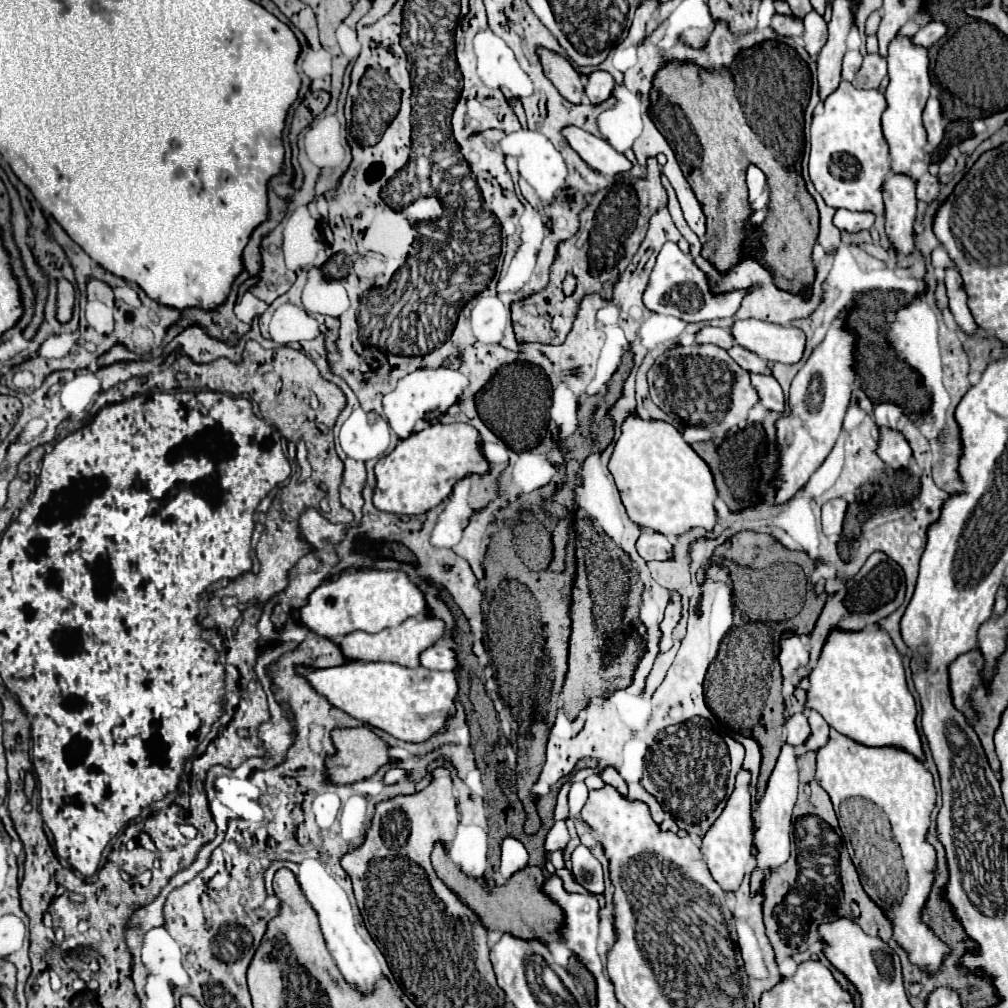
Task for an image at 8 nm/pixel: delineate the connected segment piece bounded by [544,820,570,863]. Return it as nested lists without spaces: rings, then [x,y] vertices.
[[[556,821],[551,830],[548,832],[545,840],[545,863],[551,860],[550,857],[552,852],[562,852],[569,840],[570,835],[568,833],[565,821]]]

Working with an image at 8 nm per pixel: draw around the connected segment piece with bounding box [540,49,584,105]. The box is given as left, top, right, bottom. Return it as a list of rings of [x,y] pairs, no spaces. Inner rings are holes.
[[[540,49],[540,59],[548,79],[556,85],[560,95],[570,103],[580,105],[584,101],[584,85],[578,71],[572,67],[572,63],[546,49]]]

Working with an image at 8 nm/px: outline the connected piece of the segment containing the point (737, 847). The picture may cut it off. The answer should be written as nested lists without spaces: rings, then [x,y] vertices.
[[[740,771],[736,777],[736,789],[724,813],[718,817],[718,821],[712,825],[712,829],[706,833],[700,845],[710,875],[724,891],[738,891],[752,863],[752,797],[748,791],[748,783],[750,783],[750,773]]]

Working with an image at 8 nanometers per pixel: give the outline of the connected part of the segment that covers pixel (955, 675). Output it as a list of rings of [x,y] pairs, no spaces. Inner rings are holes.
[[[978,649],[968,651],[960,655],[954,663],[948,667],[948,677],[950,677],[950,693],[952,693],[952,703],[958,711],[964,709],[972,689],[978,683],[978,671],[982,669],[982,655]]]

